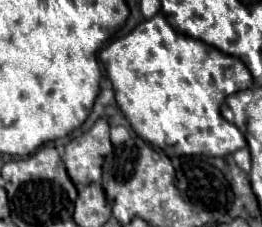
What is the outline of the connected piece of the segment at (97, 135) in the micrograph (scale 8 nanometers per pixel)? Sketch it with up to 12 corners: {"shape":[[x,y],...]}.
{"shape":[[110,125],[70,139],[62,161],[74,185],[100,181]]}

